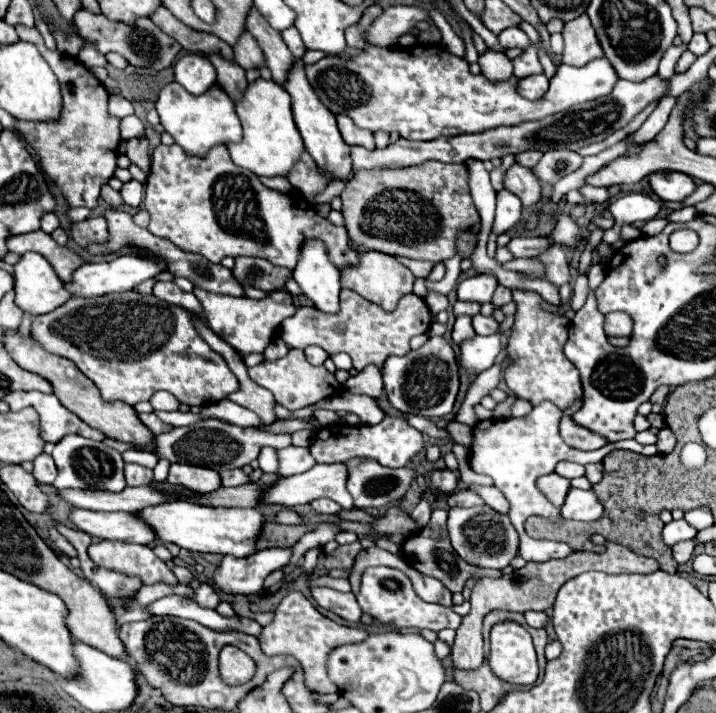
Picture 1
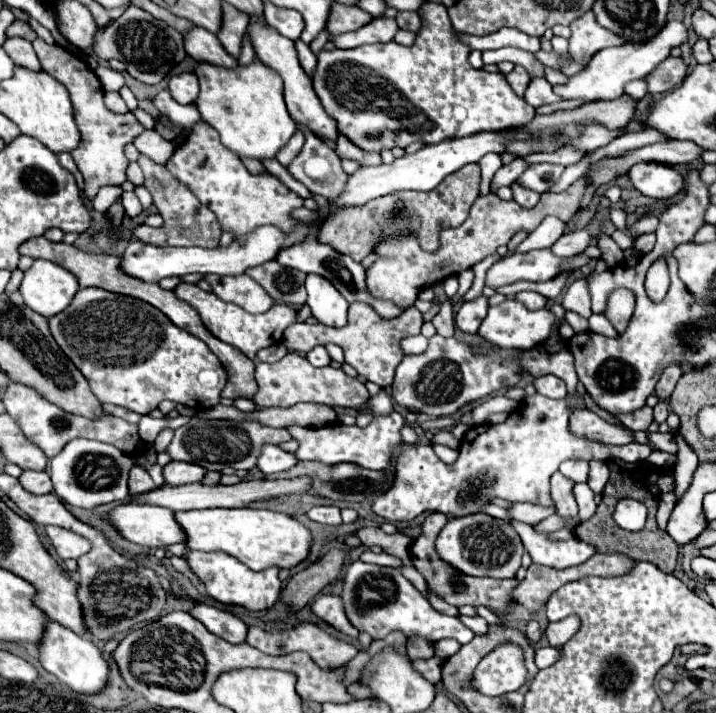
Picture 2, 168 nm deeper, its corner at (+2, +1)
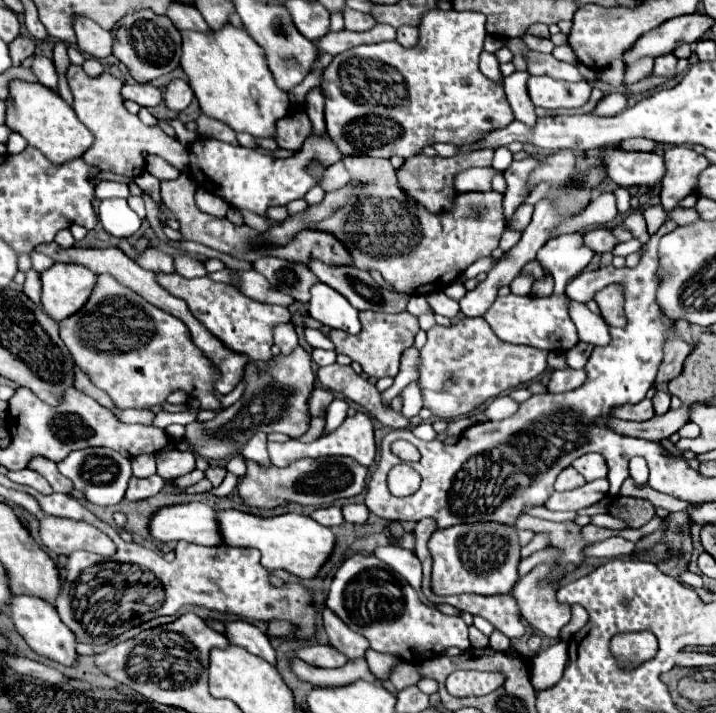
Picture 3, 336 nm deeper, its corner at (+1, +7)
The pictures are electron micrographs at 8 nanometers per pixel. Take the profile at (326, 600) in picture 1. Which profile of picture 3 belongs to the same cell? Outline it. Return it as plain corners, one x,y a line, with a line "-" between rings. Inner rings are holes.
329,607
321,609
321,617
323,617
323,627
329,635
329,645
337,647
349,659
365,655
365,649
369,647
369,641
365,641
365,637
353,633
353,629
349,629

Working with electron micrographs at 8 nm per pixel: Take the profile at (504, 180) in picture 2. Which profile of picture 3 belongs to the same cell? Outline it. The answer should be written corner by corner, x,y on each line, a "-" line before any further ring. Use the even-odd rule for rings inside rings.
485,167
485,169
467,169
467,171
461,171
457,177
455,177
455,189
459,193
465,193
465,191
489,191
491,189
491,179
501,173
493,167

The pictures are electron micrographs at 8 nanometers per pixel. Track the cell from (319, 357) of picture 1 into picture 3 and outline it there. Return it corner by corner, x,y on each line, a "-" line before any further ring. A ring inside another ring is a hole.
313,349
311,357
313,357
313,361
315,361
315,363
317,363
319,367
335,363
335,351
325,351
325,349

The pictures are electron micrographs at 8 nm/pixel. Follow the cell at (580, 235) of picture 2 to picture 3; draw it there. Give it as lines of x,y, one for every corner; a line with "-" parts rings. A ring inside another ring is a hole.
593,227
593,229
585,229
581,233
581,237
585,237
585,245
589,245
595,253
605,253
605,251
611,251
617,241
615,237
611,235
611,231
603,229
603,227

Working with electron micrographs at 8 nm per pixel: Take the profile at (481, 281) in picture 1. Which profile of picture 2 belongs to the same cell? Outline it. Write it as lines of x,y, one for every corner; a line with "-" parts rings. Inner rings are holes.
534,249
528,253
514,253
496,261
486,273
488,287
508,285
520,279
550,281
562,273
562,259
548,249

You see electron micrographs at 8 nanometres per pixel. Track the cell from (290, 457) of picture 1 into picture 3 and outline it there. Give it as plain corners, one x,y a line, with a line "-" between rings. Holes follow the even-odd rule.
255,433
245,445
243,445
243,457
249,461
257,461
261,465
271,465
269,451
267,451
267,435

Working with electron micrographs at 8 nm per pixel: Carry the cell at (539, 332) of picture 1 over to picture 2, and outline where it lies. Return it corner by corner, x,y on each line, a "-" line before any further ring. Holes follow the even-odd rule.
544,375
534,381
534,387
540,395
546,395
550,399
564,399
566,397
566,383
554,375

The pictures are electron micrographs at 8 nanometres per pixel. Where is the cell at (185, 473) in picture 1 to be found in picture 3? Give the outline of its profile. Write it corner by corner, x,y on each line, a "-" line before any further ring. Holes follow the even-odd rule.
159,451
157,453
157,475
173,481
181,475
187,475
195,469
195,455
187,453
187,451

